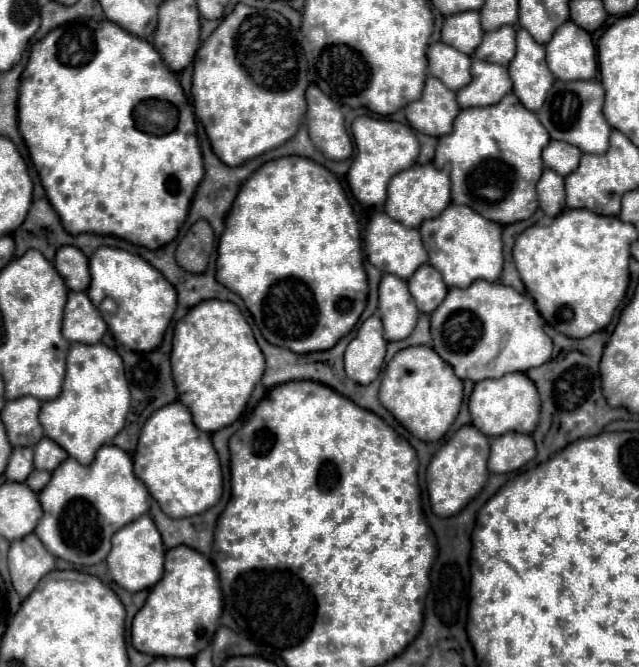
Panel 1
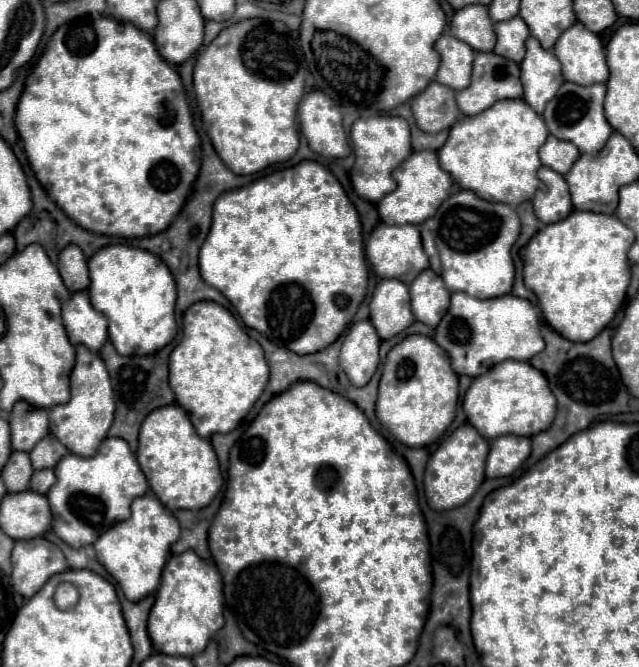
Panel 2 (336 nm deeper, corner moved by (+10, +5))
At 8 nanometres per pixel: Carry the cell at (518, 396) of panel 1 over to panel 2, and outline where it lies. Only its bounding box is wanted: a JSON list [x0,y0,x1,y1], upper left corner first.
[463,361,555,439]

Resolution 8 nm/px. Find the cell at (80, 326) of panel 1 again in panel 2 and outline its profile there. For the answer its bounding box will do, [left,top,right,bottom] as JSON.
[63,291,107,351]

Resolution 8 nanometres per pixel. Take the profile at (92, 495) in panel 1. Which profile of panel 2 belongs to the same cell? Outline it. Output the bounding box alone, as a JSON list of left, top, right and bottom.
[47,437,149,549]

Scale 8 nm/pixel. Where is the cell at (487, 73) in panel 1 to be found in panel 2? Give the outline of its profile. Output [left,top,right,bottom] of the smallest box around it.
[457,53,523,115]

